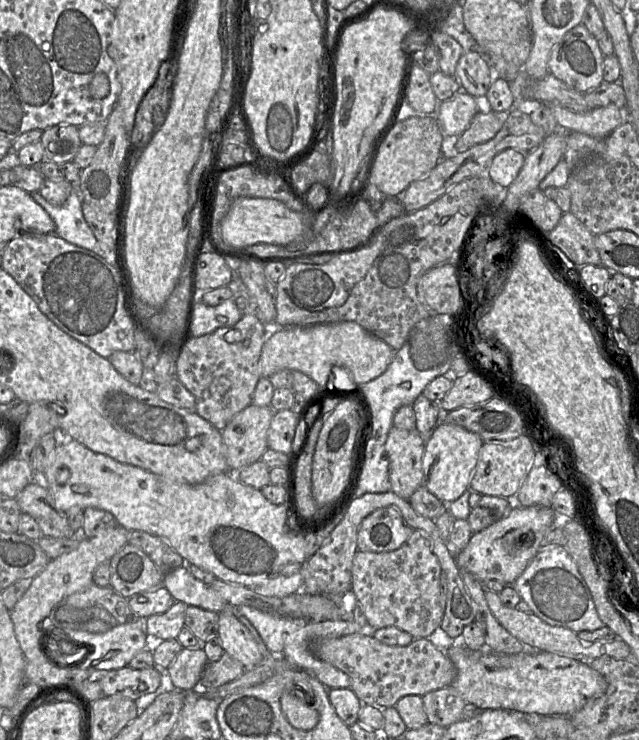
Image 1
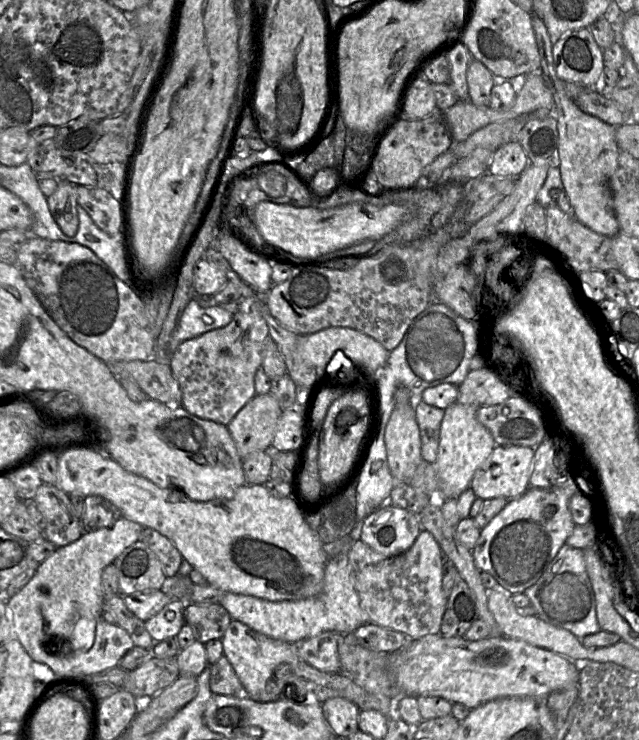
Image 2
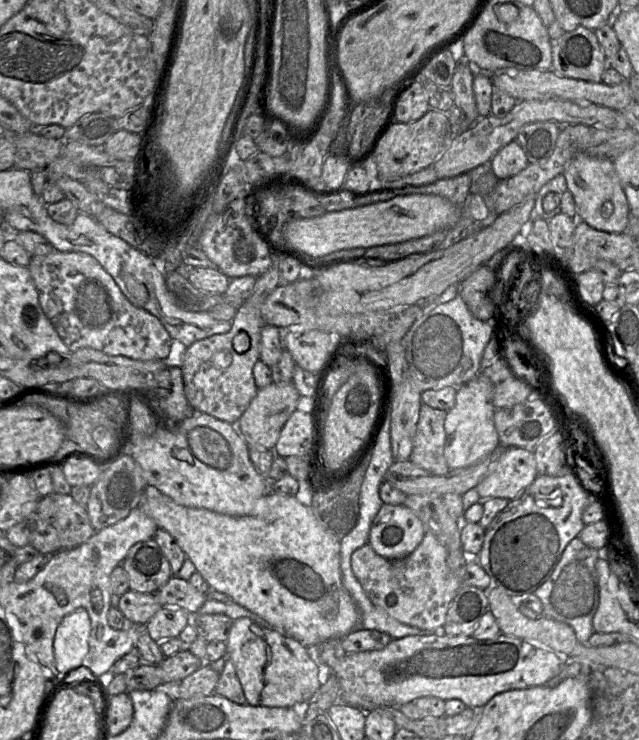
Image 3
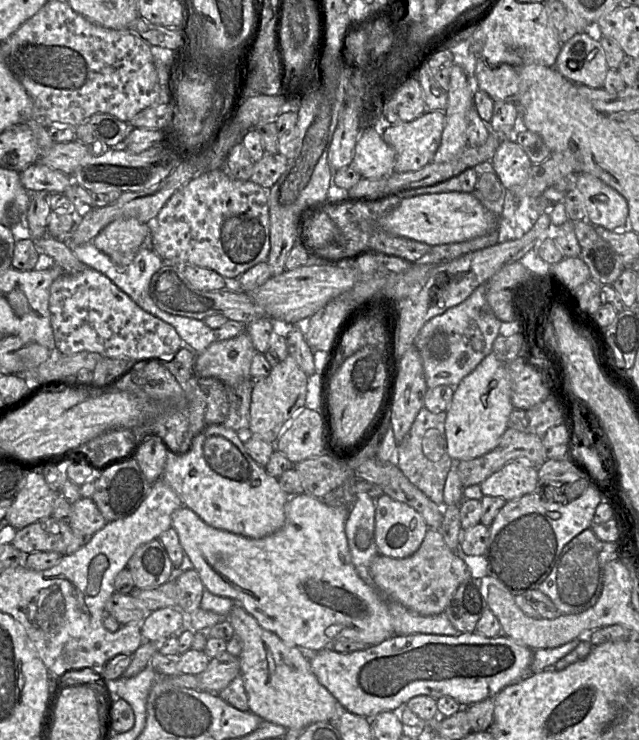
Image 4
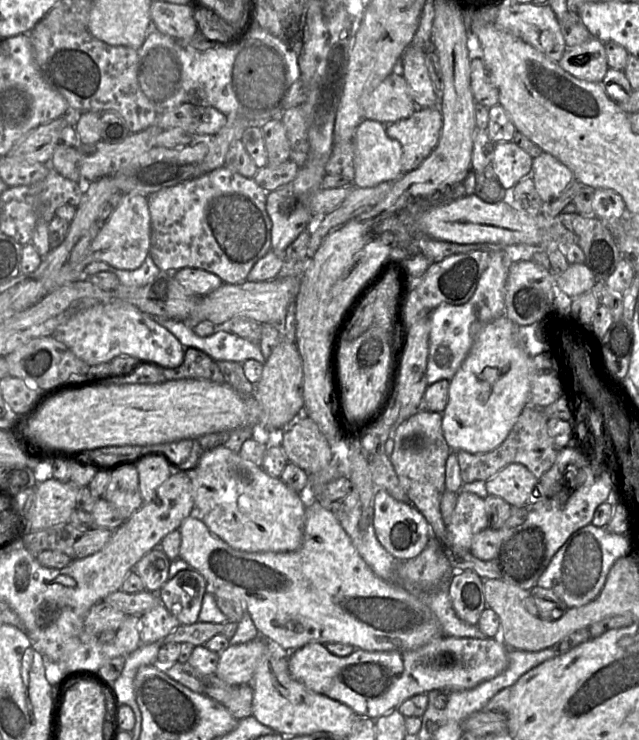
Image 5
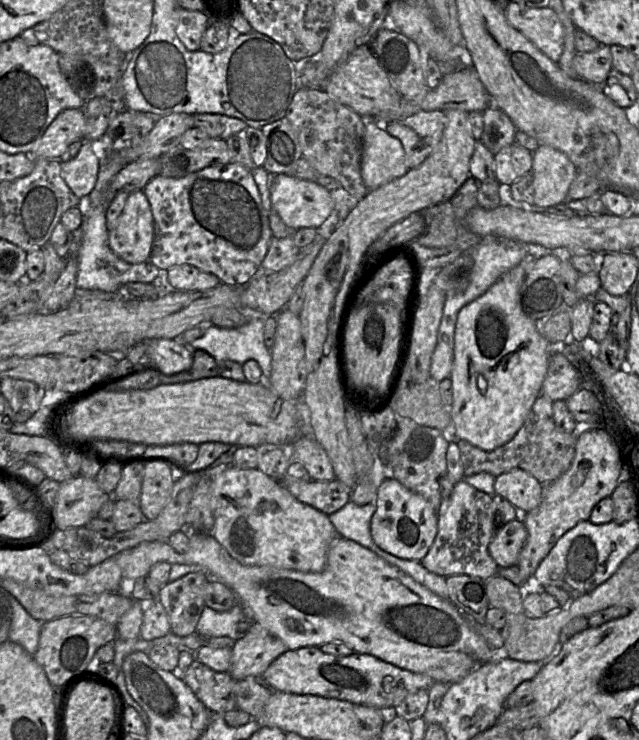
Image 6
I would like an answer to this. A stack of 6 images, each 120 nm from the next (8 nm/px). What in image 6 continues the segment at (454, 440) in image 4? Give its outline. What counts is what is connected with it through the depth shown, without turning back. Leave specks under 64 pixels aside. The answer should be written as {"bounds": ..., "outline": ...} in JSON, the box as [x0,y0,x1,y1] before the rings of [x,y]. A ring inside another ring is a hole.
{"bounds":[449,259,548,451],"outline":[[[525,259],[503,274],[483,295],[465,305],[458,313],[454,334],[454,356],[450,373],[452,404],[449,412],[457,439],[463,439],[484,451],[493,451],[508,443],[524,424],[534,402],[542,394],[547,373],[548,341],[539,334],[536,322],[520,306],[520,288],[527,267],[537,259]]]}

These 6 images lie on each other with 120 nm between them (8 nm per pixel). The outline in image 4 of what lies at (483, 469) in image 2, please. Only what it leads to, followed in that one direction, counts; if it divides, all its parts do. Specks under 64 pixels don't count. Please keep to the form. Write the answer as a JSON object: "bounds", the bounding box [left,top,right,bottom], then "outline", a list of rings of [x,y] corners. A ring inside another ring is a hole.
{"bounds":[481,460,538,501],"outline":[[[524,460],[506,463],[481,484],[484,496],[503,498],[512,501],[532,493],[538,482],[537,467]]]}

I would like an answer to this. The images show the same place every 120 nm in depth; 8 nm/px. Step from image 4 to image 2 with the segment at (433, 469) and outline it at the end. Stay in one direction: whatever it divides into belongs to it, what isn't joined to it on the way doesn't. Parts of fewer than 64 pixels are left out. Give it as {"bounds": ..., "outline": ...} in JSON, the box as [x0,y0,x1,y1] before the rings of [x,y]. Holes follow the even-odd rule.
{"bounds":[415,398,445,464],"outline":[[[420,398],[416,400],[415,417],[421,439],[421,457],[433,464],[437,459],[440,427],[445,409],[429,405]]]}

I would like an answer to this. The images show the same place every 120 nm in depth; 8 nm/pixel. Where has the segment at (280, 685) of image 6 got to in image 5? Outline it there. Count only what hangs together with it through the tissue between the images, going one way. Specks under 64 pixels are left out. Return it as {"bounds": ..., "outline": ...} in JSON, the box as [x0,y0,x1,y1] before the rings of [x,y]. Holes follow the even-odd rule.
{"bounds":[288,636,508,720],"outline":[[[442,636],[411,651],[375,651],[356,649],[352,654],[339,657],[331,654],[325,645],[310,643],[289,652],[288,670],[291,676],[311,691],[327,696],[350,707],[359,716],[372,720],[396,709],[405,700],[434,690],[451,692],[467,690],[501,674],[508,665],[508,649],[495,639],[456,638]]]}

